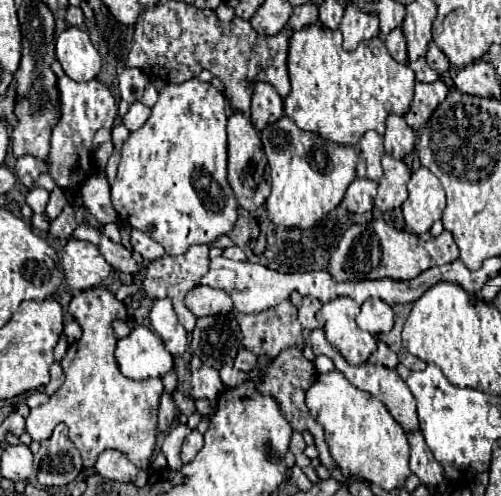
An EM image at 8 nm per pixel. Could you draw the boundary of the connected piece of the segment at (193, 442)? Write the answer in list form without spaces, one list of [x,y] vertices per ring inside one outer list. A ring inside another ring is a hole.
[[[192,430],[192,432],[186,436],[184,446],[182,446],[182,462],[190,462],[190,460],[194,460],[194,456],[200,452],[202,444],[204,444],[202,434],[200,434],[198,430]]]

